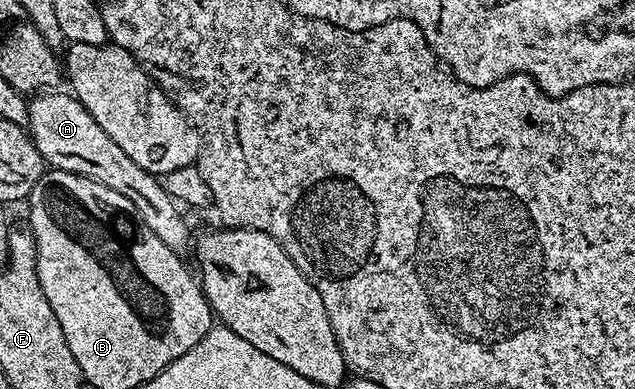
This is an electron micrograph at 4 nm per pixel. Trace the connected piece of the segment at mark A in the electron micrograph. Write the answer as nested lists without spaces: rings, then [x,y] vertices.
[[[44,91],[33,96],[28,102],[28,136],[38,147],[45,166],[53,169],[61,169],[67,173],[77,173],[83,177],[89,177],[92,181],[101,181],[106,187],[118,191],[118,195],[126,195],[130,203],[134,203],[136,216],[166,247],[177,251],[189,248],[188,225],[180,214],[181,206],[174,201],[164,189],[164,182],[159,176],[147,173],[82,107],[82,103],[71,92],[56,93],[60,91]]]

